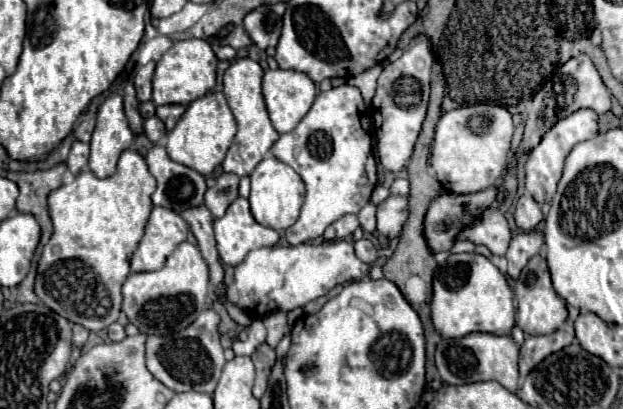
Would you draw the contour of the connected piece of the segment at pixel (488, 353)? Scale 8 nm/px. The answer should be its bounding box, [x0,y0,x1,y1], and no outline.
[435,332,519,392]

